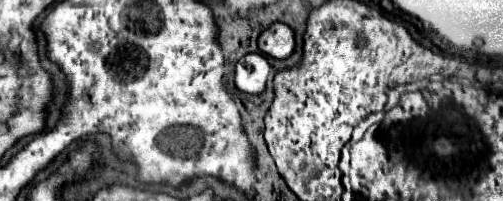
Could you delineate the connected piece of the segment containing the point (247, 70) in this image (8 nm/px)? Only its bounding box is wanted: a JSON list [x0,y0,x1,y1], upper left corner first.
[235,53,271,93]

